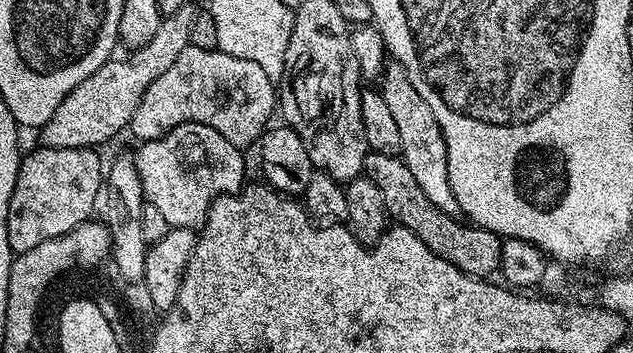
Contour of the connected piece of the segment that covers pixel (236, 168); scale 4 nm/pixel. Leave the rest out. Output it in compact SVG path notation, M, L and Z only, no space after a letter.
M185 122L176 128L172 128L163 138L154 138L150 142L142 142L139 145L136 161L142 187L146 193L146 201L164 215L164 220L173 228L188 228L197 231L206 223L208 212L212 204L220 196L236 194L243 186L247 185L246 162L242 159L243 151L233 146L216 128L199 122Z

